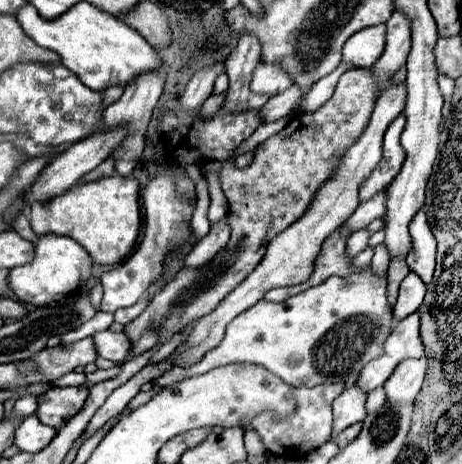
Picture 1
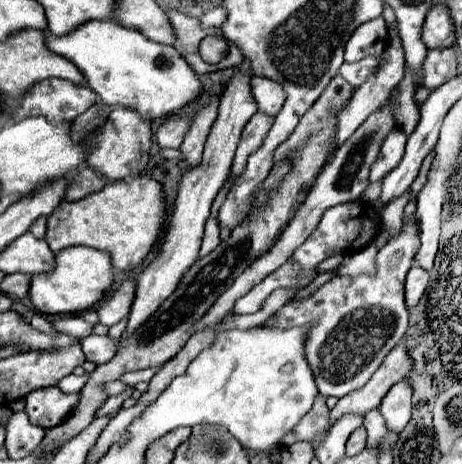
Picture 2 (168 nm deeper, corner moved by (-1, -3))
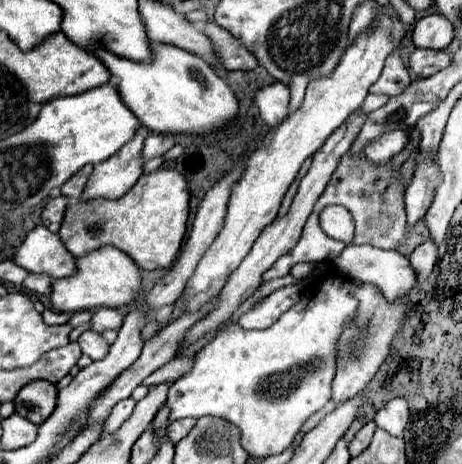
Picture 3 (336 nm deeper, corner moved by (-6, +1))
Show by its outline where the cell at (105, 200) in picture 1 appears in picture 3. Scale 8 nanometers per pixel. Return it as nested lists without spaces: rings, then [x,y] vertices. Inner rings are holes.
[[[160,168],[156,172],[142,174],[138,182],[118,200],[98,198],[72,204],[64,216],[60,238],[76,258],[102,246],[114,246],[126,252],[142,270],[170,268],[178,256],[180,244],[186,234],[186,222],[190,212],[188,204],[190,188],[184,176],[176,170]],[[86,214],[90,218],[82,218]]]

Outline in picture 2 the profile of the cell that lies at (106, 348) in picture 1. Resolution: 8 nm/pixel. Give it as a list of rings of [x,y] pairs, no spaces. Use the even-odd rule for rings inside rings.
[[[91,334],[85,340],[81,340],[81,346],[83,346],[85,358],[95,362],[95,364],[109,362],[117,354],[117,344],[109,336]]]

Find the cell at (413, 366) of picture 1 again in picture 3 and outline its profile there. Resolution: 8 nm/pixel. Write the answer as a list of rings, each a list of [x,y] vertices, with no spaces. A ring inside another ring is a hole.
[[[394,398],[390,402],[386,402],[378,412],[376,412],[376,426],[386,430],[392,436],[402,436],[404,426],[408,422],[410,410],[408,410],[408,402],[404,398]]]

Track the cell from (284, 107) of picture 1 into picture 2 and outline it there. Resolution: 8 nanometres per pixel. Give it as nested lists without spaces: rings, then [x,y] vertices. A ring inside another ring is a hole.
[[[259,112],[255,114],[255,118],[251,118],[251,122],[247,122],[241,142],[239,142],[239,148],[237,148],[237,154],[235,154],[235,160],[233,160],[233,166],[231,166],[233,178],[237,178],[243,172],[249,154],[253,154],[263,144],[267,130],[271,130],[271,122],[273,122],[273,116],[259,114]]]

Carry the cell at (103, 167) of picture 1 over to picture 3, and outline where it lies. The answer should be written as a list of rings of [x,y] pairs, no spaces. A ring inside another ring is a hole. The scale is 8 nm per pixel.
[[[92,164],[82,166],[82,168],[80,168],[68,182],[64,182],[64,186],[62,186],[62,194],[68,196],[68,198],[80,198],[90,174],[92,174]]]

